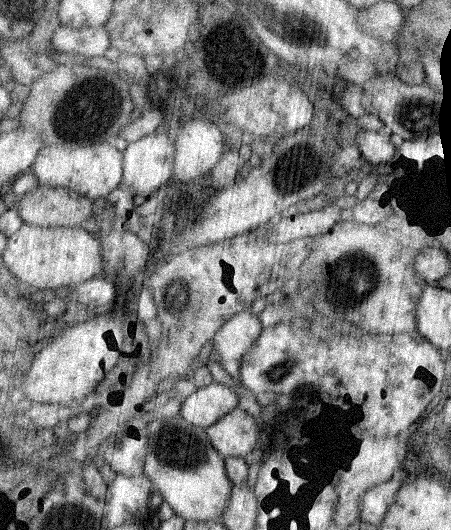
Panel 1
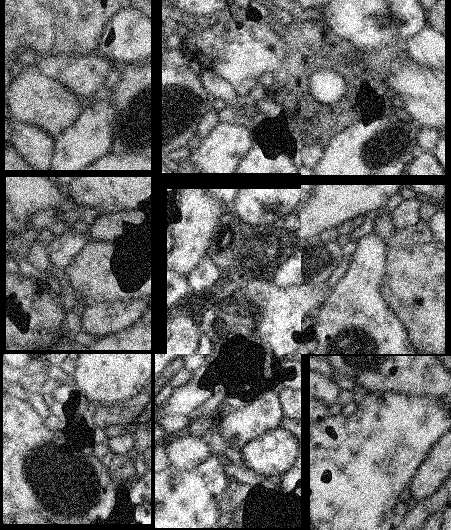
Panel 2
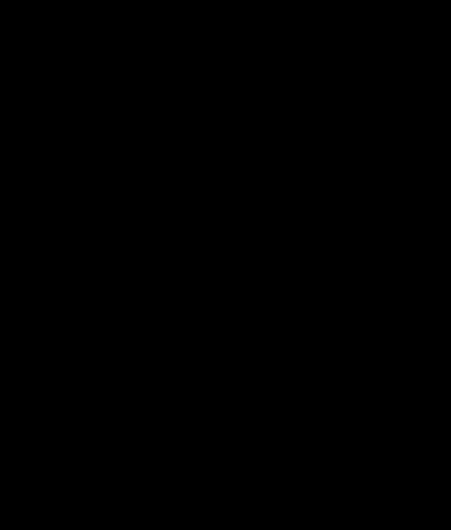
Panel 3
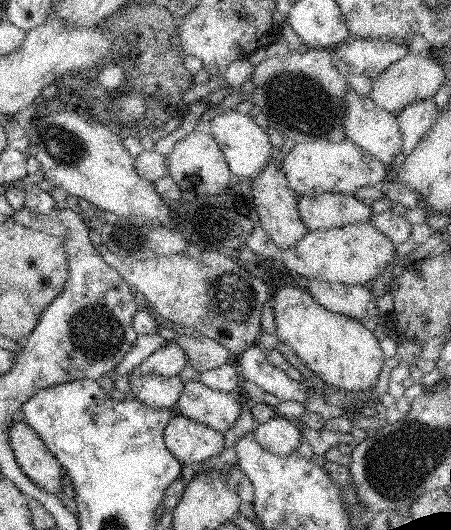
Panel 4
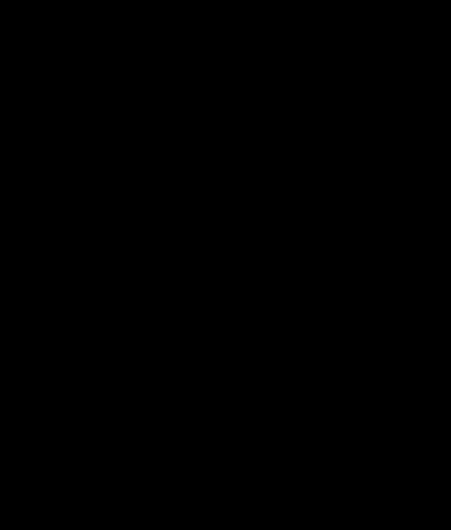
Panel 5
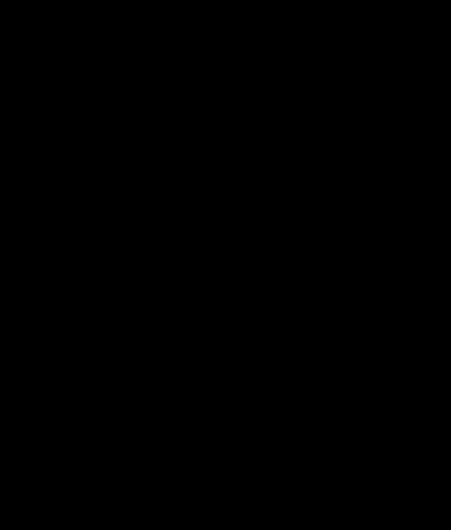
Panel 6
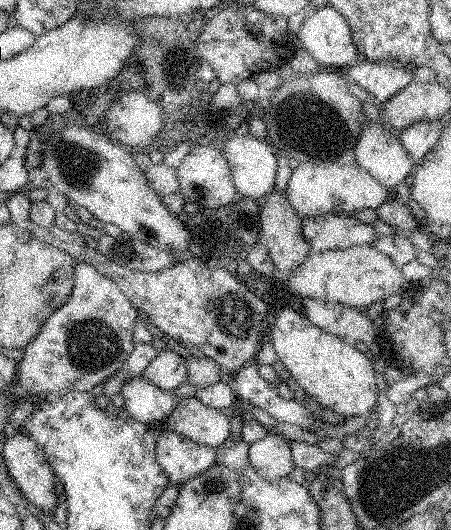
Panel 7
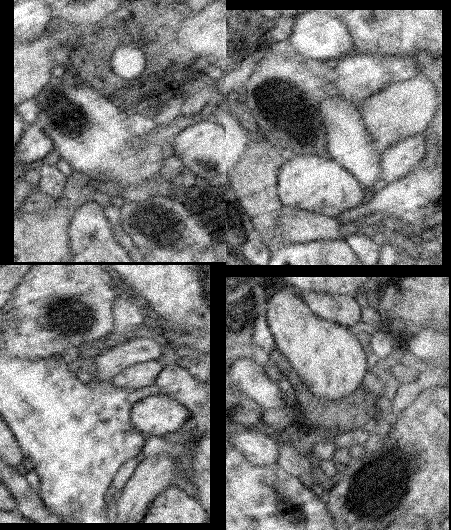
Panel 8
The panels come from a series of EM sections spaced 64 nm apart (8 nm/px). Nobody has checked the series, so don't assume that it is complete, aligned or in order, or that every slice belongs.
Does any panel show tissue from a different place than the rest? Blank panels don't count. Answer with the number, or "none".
none

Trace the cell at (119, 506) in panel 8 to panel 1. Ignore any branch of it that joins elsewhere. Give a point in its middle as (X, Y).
(180, 463)

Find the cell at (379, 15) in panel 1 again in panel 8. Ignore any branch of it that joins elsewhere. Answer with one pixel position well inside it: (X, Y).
(25, 21)

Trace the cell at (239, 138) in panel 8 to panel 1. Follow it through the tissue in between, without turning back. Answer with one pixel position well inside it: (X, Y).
(146, 164)

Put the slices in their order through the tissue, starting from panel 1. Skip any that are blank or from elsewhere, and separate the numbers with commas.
1, 7, 4, 2, 8

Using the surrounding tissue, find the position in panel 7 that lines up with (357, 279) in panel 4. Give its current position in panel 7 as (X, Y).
(355, 301)

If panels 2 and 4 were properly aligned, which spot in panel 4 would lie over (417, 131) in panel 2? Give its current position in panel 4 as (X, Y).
(22, 125)

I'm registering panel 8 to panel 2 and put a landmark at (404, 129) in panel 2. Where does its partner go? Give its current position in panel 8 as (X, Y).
(53, 100)

